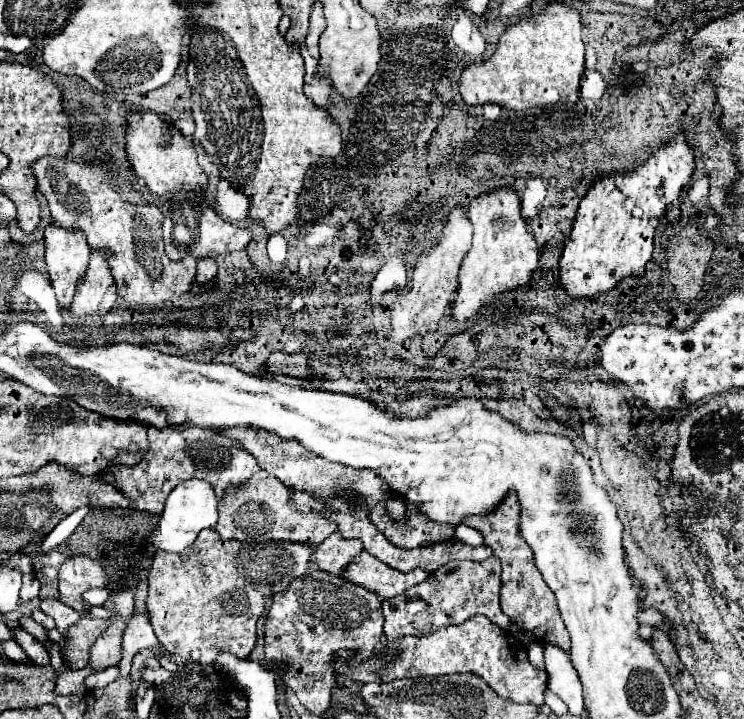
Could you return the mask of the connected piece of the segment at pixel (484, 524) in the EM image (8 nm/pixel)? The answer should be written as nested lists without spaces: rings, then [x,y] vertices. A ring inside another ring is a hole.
[[[508,494],[506,502],[502,502],[502,506],[494,510],[494,514],[488,514],[488,518],[466,518],[464,524],[478,530],[484,538],[484,544],[490,546],[494,550],[494,556],[502,562],[500,604],[504,614],[508,614],[510,620],[520,628],[534,632],[536,642],[554,642],[556,646],[570,650],[570,634],[560,618],[554,592],[546,586],[542,574],[538,574],[530,546],[526,546],[522,538],[518,538],[518,498],[514,498],[514,494]]]

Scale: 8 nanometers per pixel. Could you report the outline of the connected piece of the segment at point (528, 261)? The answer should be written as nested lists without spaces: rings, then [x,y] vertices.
[[[498,188],[486,196],[476,198],[470,204],[468,220],[474,226],[474,238],[472,248],[460,268],[460,286],[452,308],[452,320],[456,324],[466,324],[480,312],[480,308],[486,306],[492,306],[504,320],[508,306],[504,294],[530,282],[534,270],[538,268],[538,246],[534,236],[528,232],[528,224],[520,216],[520,200],[512,188]]]

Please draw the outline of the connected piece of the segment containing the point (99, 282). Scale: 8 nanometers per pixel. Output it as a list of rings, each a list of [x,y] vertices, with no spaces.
[[[106,250],[90,254],[90,266],[78,294],[74,296],[70,312],[76,318],[84,316],[104,316],[118,304],[118,294],[110,270],[106,270]]]

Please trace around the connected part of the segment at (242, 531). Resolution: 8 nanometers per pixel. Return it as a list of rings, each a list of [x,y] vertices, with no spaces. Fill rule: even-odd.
[[[260,470],[254,474],[252,482],[246,482],[246,486],[238,490],[230,490],[226,498],[222,498],[220,506],[220,518],[216,524],[216,532],[224,540],[242,540],[242,542],[260,542],[260,540],[288,540],[288,542],[310,542],[312,548],[318,546],[318,542],[324,542],[328,534],[334,532],[334,522],[320,516],[318,512],[296,512],[288,488],[280,484],[274,476]]]

